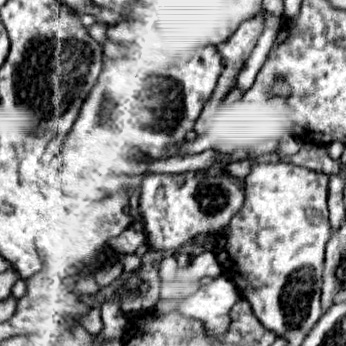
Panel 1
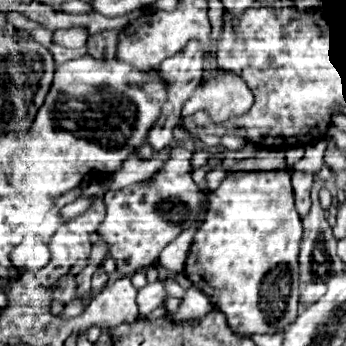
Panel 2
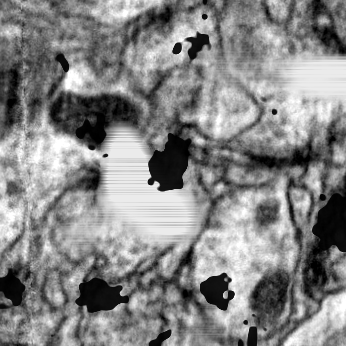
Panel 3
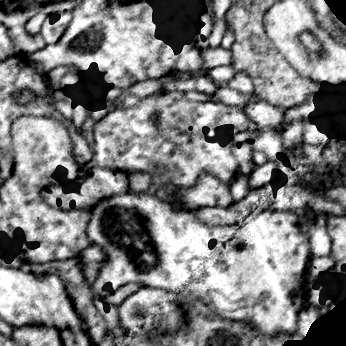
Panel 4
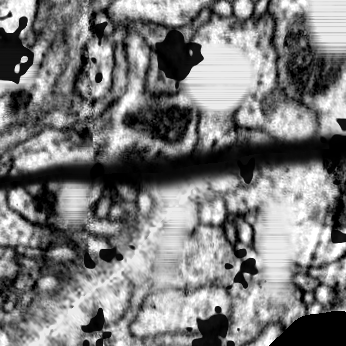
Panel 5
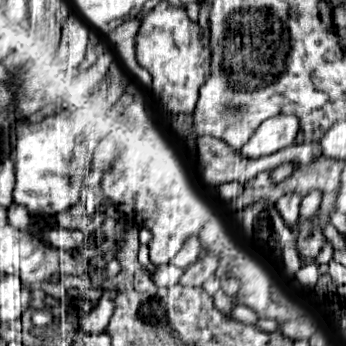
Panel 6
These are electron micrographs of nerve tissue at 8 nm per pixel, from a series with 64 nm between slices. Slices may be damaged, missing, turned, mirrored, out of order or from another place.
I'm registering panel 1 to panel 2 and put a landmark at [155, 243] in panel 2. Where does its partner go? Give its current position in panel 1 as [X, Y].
[185, 227]

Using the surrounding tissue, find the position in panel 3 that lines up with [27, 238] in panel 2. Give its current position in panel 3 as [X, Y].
[23, 237]

